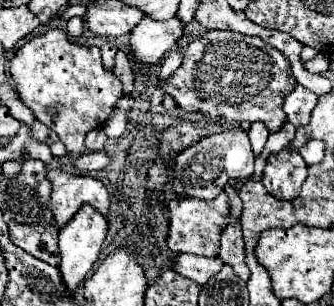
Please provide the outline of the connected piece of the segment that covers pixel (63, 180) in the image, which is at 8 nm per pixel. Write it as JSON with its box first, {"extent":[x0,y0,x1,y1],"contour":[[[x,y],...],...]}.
{"extent":[47,168,109,228],"contour":[[[59,168],[49,170],[47,178],[53,184],[49,208],[59,228],[63,228],[85,202],[89,202],[105,216],[109,214],[109,194],[101,180],[91,176],[77,176]]]}

